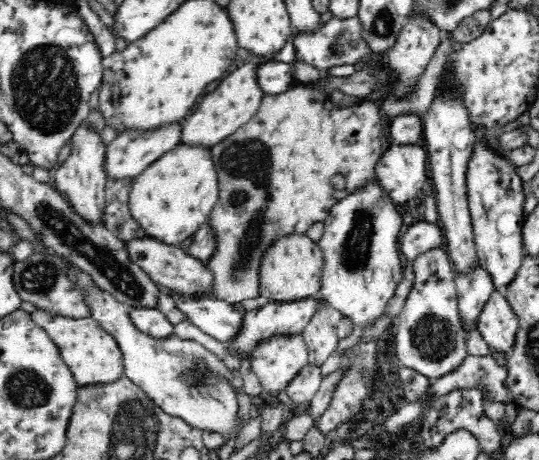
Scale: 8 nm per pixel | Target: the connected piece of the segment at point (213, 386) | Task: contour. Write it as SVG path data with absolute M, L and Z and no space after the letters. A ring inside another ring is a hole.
M66 262L66 265L70 265L70 276L88 289L92 307L90 316L98 320L118 341L124 357L124 374L142 387L164 413L184 420L190 428L214 433L227 442L237 444L247 426L238 399L240 392L245 394L239 367L226 365L226 359L218 357L195 340L184 340L176 334L165 339L155 339L144 334L130 318L133 306L101 290L87 274L77 270L70 262Z

